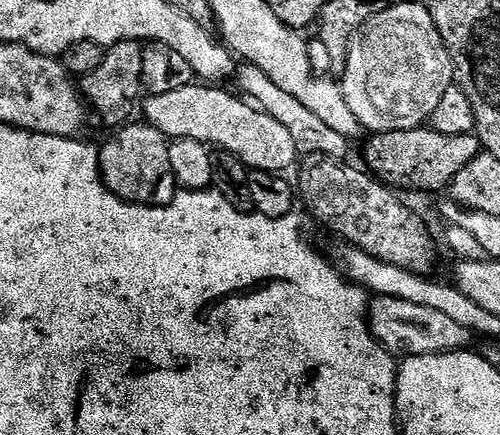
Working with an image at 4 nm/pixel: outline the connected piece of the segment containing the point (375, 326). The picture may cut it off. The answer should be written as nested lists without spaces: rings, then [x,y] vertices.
[[[376,295],[368,306],[368,327],[373,337],[393,355],[429,357],[435,353],[455,353],[469,348],[474,333],[455,319],[434,311],[434,307],[422,307],[422,303],[410,303],[387,295]]]

